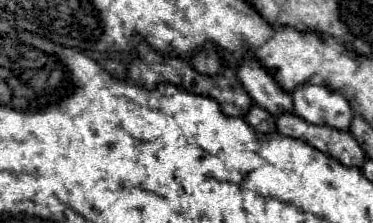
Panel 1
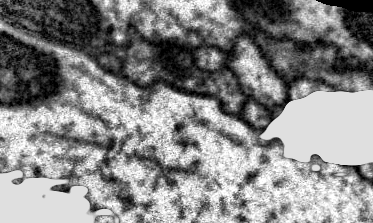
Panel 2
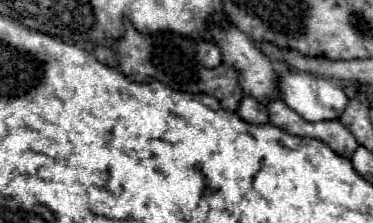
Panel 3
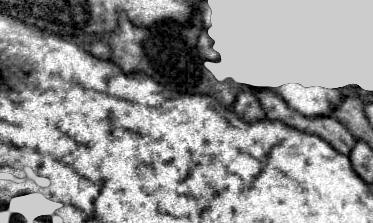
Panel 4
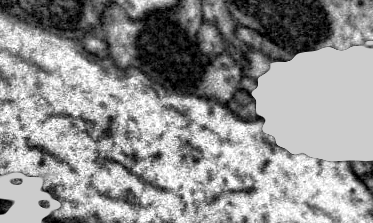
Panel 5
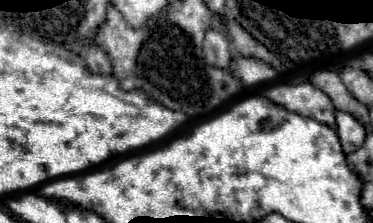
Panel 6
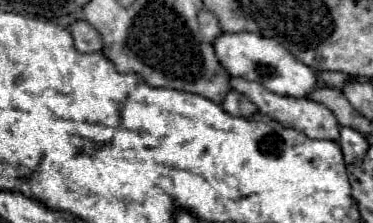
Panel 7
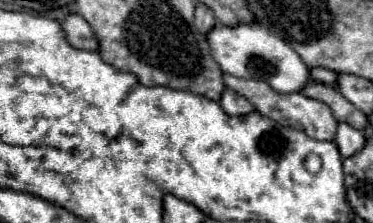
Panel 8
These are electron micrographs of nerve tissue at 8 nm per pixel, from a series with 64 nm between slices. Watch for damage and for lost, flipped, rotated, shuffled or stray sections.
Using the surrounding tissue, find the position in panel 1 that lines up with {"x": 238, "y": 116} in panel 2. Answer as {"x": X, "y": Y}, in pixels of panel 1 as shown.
{"x": 238, "y": 116}

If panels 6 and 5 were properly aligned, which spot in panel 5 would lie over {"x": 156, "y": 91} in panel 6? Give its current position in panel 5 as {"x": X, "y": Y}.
{"x": 149, "y": 71}

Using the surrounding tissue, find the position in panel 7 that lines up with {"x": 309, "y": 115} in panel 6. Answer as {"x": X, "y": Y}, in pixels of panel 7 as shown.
{"x": 316, "y": 134}

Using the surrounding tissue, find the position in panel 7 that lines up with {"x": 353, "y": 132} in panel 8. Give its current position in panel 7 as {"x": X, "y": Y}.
{"x": 353, "y": 132}

